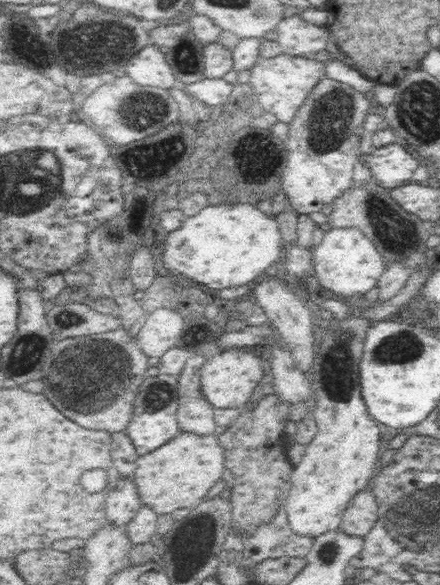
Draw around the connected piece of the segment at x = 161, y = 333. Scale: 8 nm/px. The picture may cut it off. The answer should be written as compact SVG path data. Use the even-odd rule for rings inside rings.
M168 305L154 310L147 316L134 340L148 358L160 357L167 349L180 343L185 329L182 318Z

